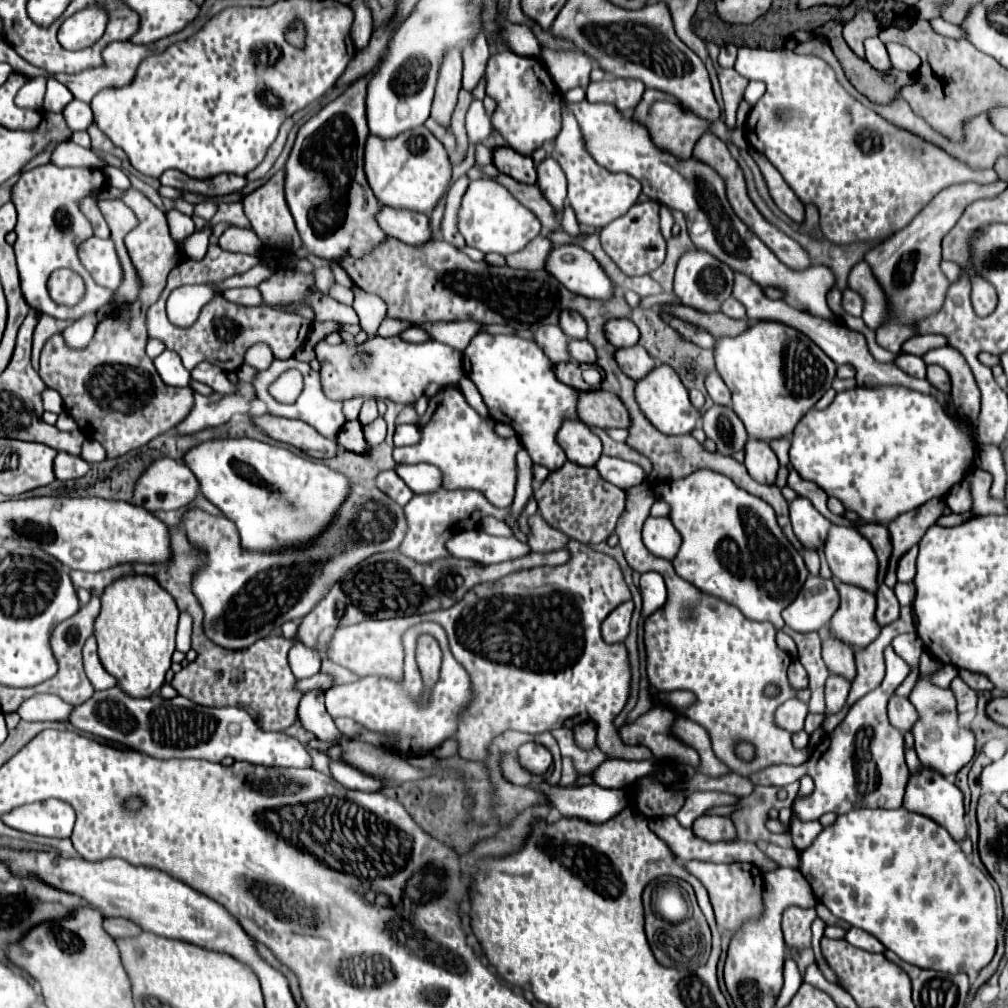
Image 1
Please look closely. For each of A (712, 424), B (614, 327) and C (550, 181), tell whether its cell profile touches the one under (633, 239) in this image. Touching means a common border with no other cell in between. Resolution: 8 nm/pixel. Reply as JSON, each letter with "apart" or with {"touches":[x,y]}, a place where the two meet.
{"A":"apart","B":"apart","C":"apart"}

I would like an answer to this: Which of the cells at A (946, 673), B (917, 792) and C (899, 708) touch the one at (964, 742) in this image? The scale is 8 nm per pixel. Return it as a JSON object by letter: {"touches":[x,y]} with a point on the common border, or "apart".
{"A":{"touches":[937,684]},"B":{"touches":[936,772]},"C":{"touches":[916,711]}}

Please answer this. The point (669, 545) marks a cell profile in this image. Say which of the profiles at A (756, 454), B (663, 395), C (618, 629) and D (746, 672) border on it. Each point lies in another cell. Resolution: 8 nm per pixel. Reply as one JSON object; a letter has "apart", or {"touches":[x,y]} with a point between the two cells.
{"A":"apart","B":"apart","C":"apart","D":{"touches":[645,545]}}

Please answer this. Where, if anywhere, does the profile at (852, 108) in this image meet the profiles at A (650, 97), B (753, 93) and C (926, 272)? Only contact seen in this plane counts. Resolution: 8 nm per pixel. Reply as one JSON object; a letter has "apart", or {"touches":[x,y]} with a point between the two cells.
{"A":{"touches":[746,138]},"B":{"touches":[764,90]},"C":{"touches":[925,206]}}

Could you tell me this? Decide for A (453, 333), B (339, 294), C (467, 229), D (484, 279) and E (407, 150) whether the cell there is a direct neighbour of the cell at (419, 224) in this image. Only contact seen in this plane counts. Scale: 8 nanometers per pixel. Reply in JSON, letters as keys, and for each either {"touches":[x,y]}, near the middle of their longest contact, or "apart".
{"A":"apart","B":"apart","C":"apart","D":{"touches":[407,243]},"E":{"touches":[404,208]}}

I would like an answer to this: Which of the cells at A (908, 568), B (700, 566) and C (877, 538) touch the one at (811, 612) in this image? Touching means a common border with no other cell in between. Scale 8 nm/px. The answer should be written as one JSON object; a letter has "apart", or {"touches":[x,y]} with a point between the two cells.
{"A":"apart","B":{"touches":[793,601]},"C":"apart"}

